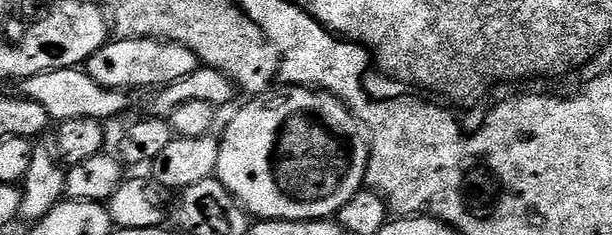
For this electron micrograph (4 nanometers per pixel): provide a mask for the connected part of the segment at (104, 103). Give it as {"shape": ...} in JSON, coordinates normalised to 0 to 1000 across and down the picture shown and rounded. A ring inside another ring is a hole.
{"shape":[[[101,289],[100,298],[77,298],[62,306],[62,323],[49,323],[31,353],[34,404],[75,460],[80,506],[96,528],[108,511],[134,511],[136,502],[160,502],[178,511],[203,485],[209,468],[208,383],[181,383],[160,357],[137,289]]]}

